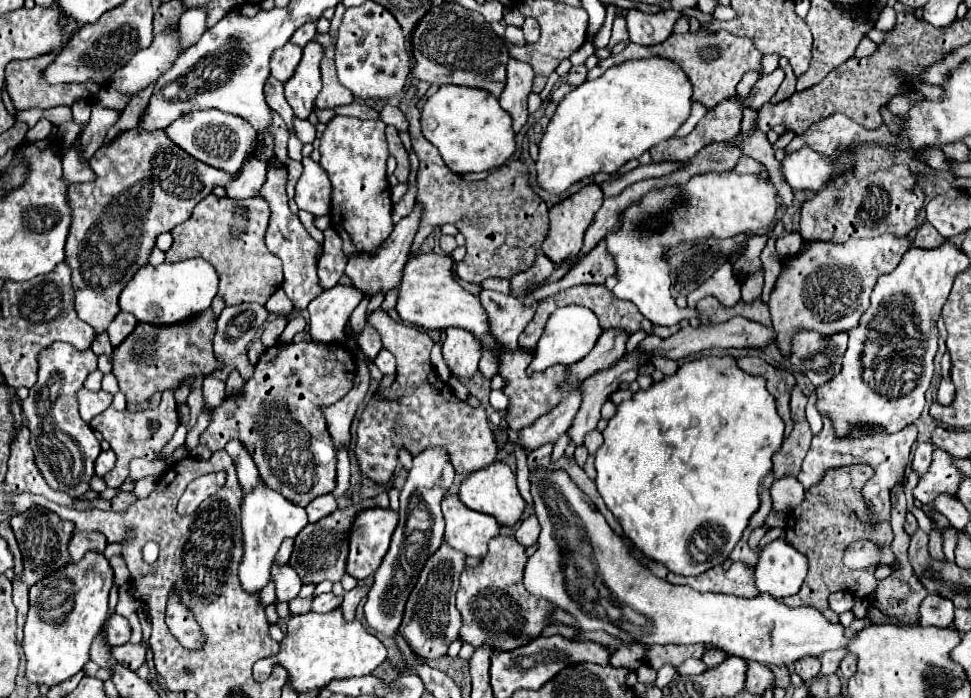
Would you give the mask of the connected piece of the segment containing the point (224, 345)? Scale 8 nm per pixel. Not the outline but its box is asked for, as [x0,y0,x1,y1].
[213,304,269,378]

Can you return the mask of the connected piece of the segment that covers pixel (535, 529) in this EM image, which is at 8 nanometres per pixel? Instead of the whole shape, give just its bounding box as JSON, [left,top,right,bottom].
[515,514,541,548]

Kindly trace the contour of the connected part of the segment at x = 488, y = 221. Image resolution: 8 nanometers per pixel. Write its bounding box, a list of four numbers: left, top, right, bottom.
[397,84,549,284]

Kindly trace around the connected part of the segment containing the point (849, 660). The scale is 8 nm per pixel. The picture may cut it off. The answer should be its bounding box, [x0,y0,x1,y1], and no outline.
[841,654,857,678]

